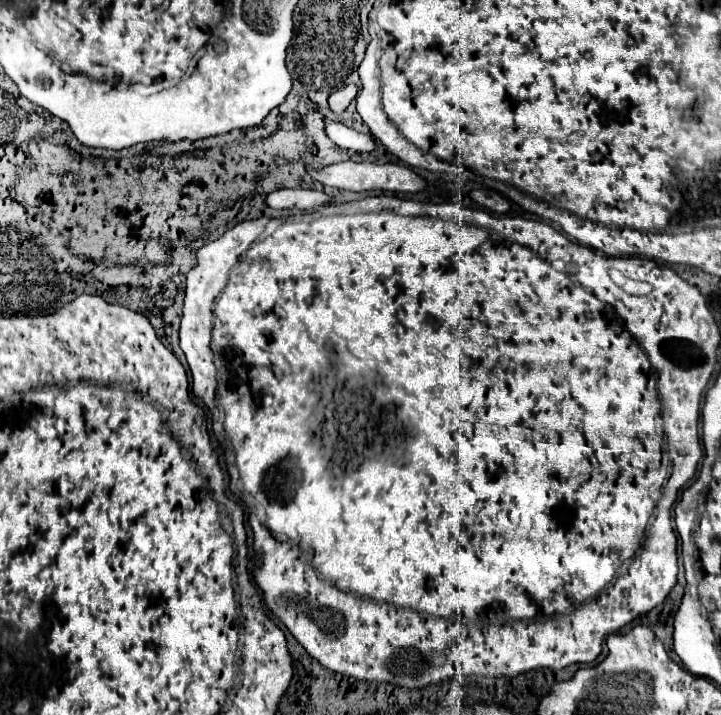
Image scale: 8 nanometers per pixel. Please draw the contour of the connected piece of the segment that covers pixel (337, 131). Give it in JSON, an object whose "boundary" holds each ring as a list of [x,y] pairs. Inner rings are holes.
{"boundary":[[[332,122],[326,126],[326,134],[330,136],[330,140],[346,150],[354,150],[354,152],[372,152],[376,150],[376,144],[372,140],[372,136],[368,134],[360,134],[340,122]]]}

